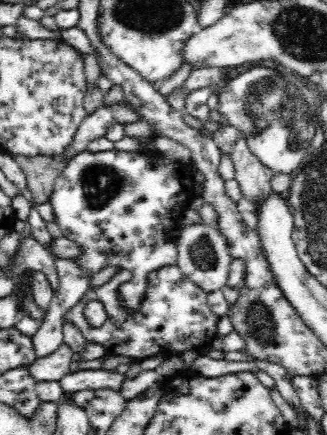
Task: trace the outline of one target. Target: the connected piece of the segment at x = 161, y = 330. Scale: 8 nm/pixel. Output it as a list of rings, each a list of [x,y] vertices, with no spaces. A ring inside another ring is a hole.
[[[176,265],[161,267],[157,274],[147,276],[147,292],[139,310],[128,314],[120,308],[118,287],[128,281],[133,273],[128,269],[119,269],[110,280],[95,290],[88,291],[71,310],[65,313],[65,320],[80,328],[88,342],[102,343],[107,355],[122,356],[126,359],[140,361],[161,355],[176,356],[185,352],[200,352],[206,346],[212,346],[216,339],[216,327],[220,316],[216,315],[207,302],[207,293],[193,281],[190,281]],[[90,299],[102,302],[107,313],[100,327],[92,325],[84,316],[84,308]]]

